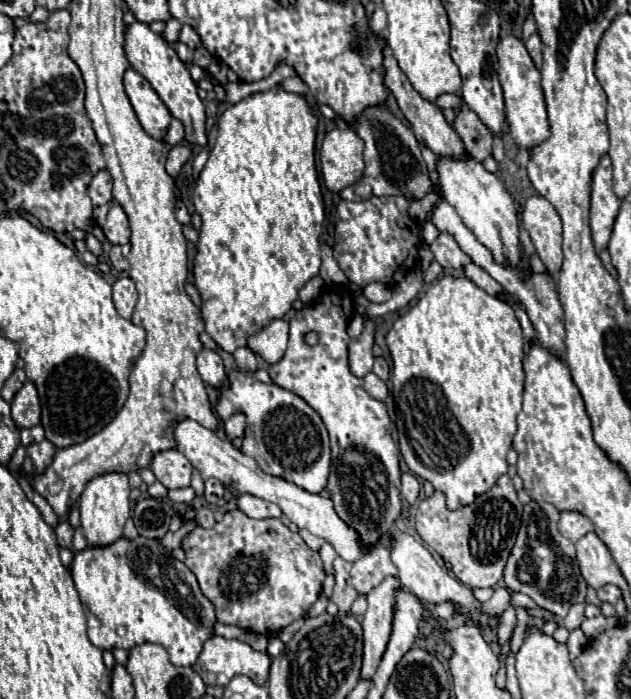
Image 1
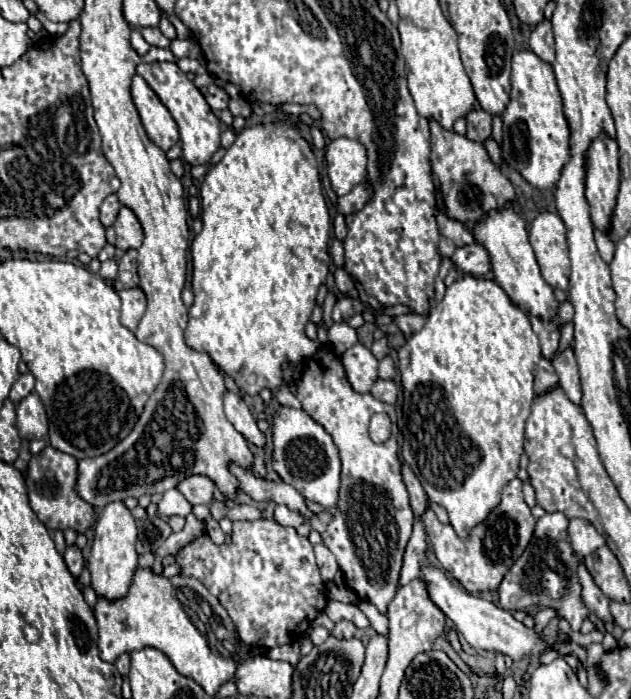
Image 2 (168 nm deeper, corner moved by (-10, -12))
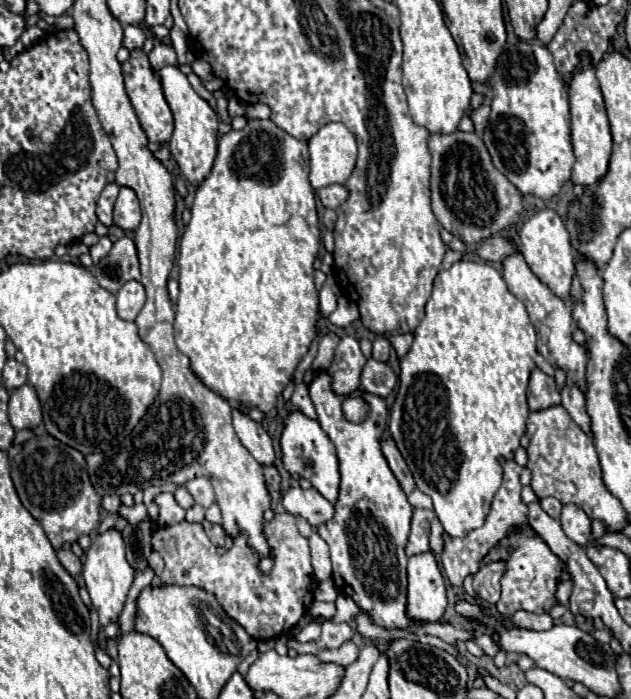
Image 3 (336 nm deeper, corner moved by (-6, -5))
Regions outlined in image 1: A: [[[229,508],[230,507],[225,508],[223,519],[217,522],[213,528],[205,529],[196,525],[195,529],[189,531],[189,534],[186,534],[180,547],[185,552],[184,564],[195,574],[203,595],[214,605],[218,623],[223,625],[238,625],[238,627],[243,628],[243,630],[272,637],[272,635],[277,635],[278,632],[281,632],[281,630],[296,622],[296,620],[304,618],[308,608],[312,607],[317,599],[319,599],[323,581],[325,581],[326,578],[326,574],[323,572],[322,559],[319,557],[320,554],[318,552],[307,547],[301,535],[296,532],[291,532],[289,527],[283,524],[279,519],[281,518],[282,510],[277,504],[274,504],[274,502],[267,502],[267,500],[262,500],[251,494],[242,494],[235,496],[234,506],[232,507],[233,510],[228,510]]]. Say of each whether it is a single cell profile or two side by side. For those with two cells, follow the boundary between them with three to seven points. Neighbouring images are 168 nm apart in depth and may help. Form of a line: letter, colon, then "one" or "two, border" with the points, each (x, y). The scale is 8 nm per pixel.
A: two, border (234, 506), (237, 506), (253, 518), (278, 518)

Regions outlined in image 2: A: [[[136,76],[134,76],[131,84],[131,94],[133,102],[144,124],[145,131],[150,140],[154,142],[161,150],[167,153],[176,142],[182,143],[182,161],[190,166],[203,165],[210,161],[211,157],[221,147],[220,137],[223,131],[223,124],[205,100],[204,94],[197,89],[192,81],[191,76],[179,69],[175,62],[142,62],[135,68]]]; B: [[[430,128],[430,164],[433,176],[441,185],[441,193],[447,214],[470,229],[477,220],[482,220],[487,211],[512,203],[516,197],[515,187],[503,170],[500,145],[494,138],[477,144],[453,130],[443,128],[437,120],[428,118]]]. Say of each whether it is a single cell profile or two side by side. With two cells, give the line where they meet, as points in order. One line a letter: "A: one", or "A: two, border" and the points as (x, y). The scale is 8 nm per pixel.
A: two, border (136, 75), (152, 89), (165, 106), (176, 124), (180, 140)
B: two, border (485, 145), (484, 147), (490, 159), (502, 168)

